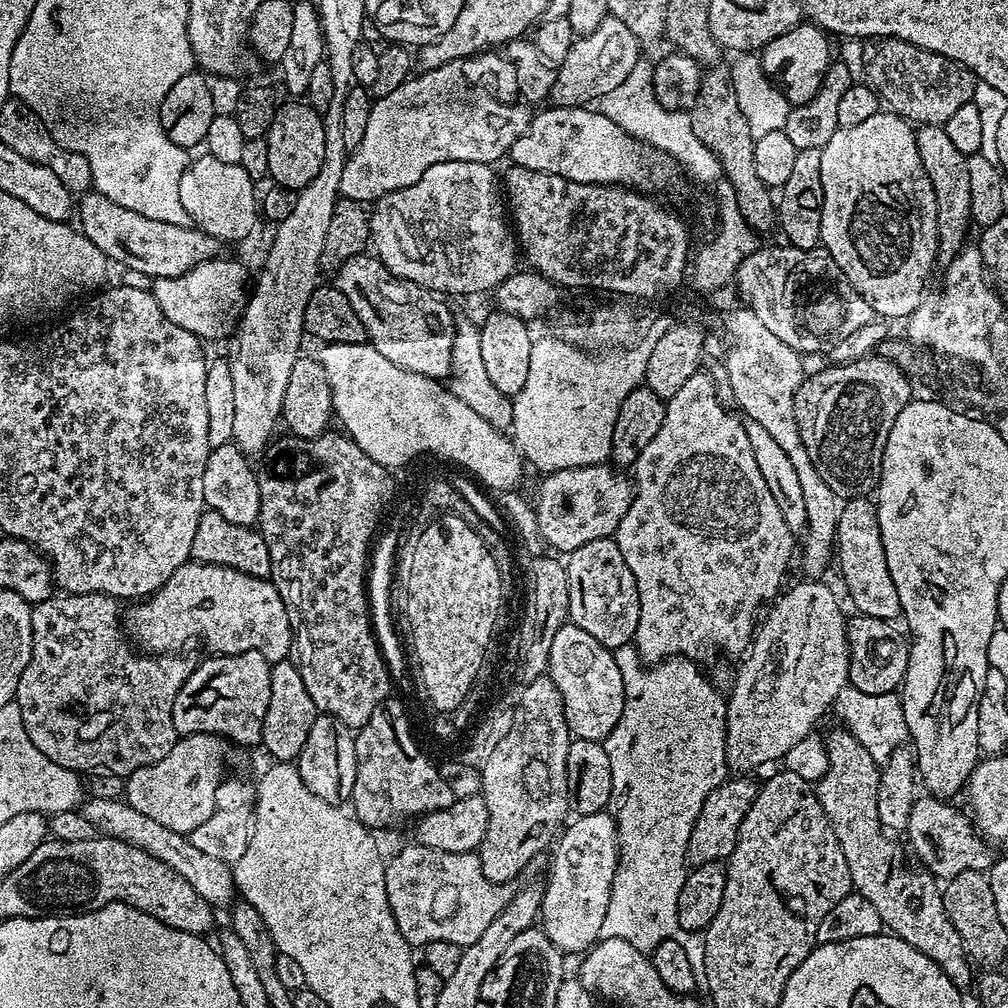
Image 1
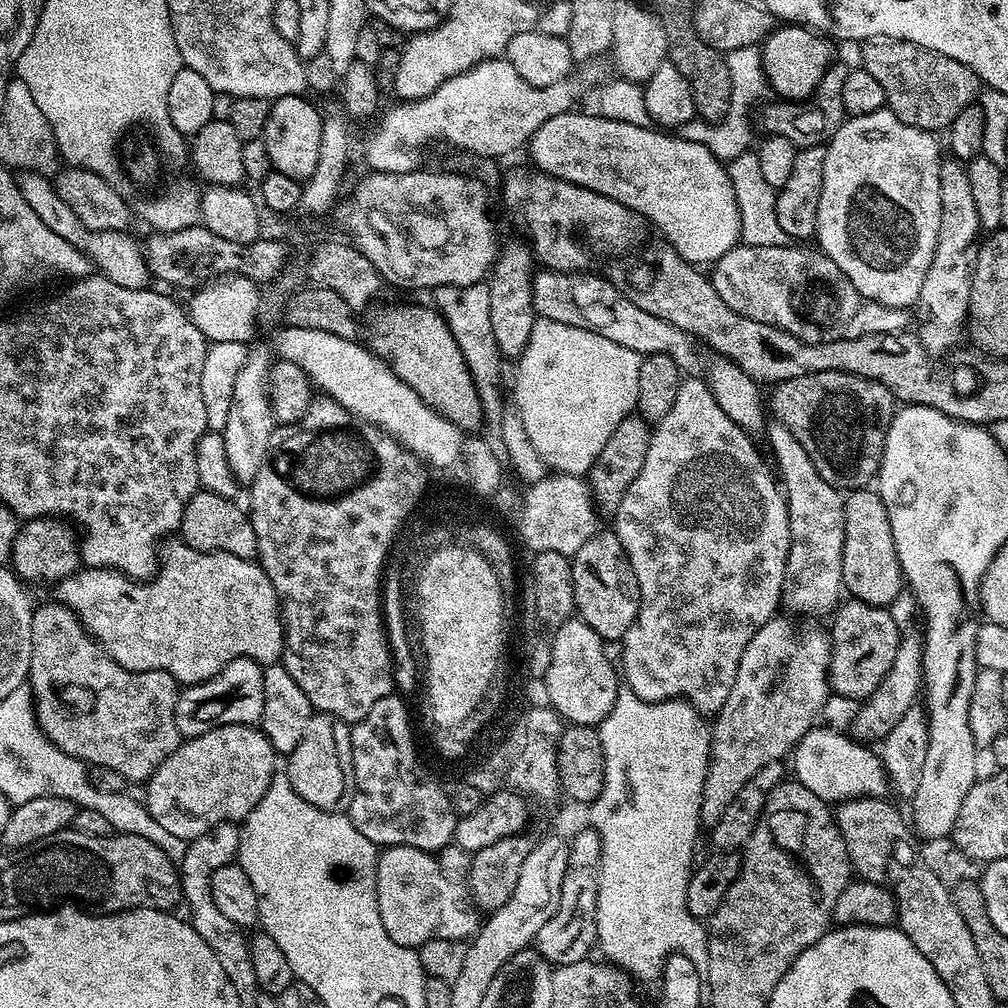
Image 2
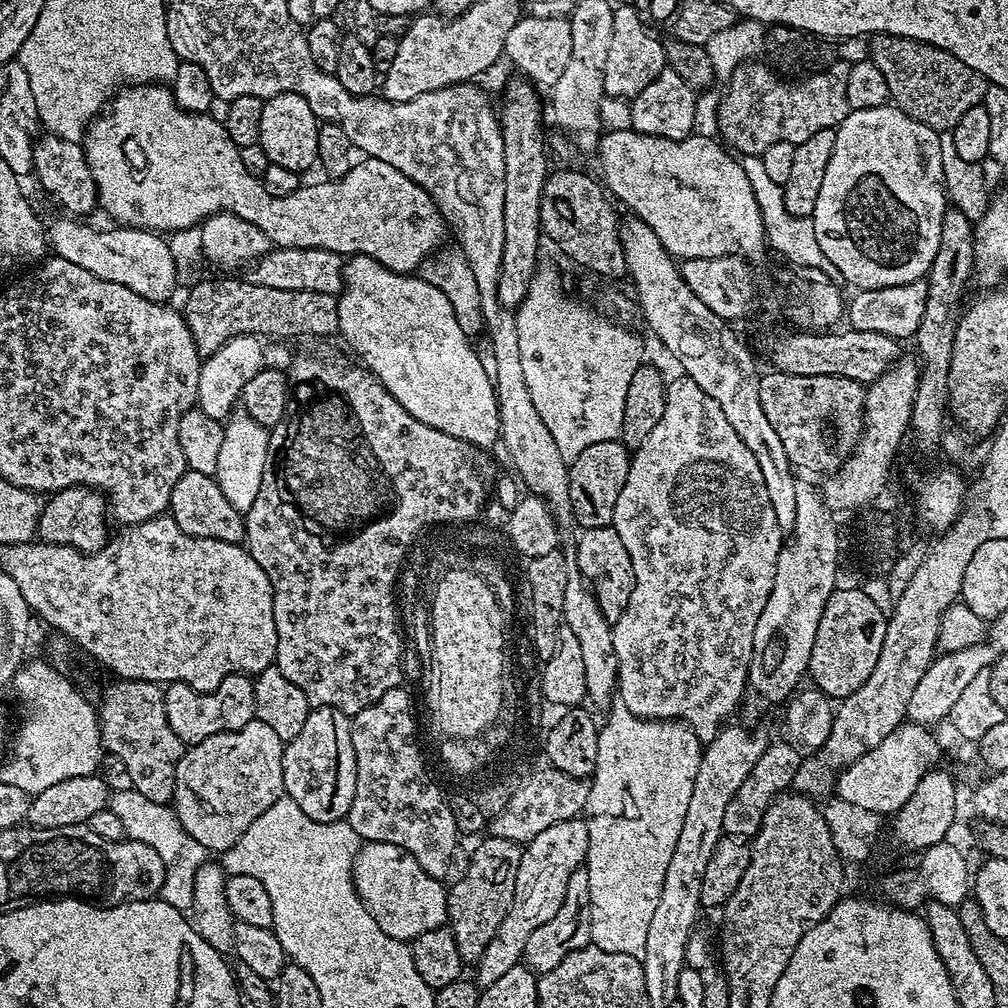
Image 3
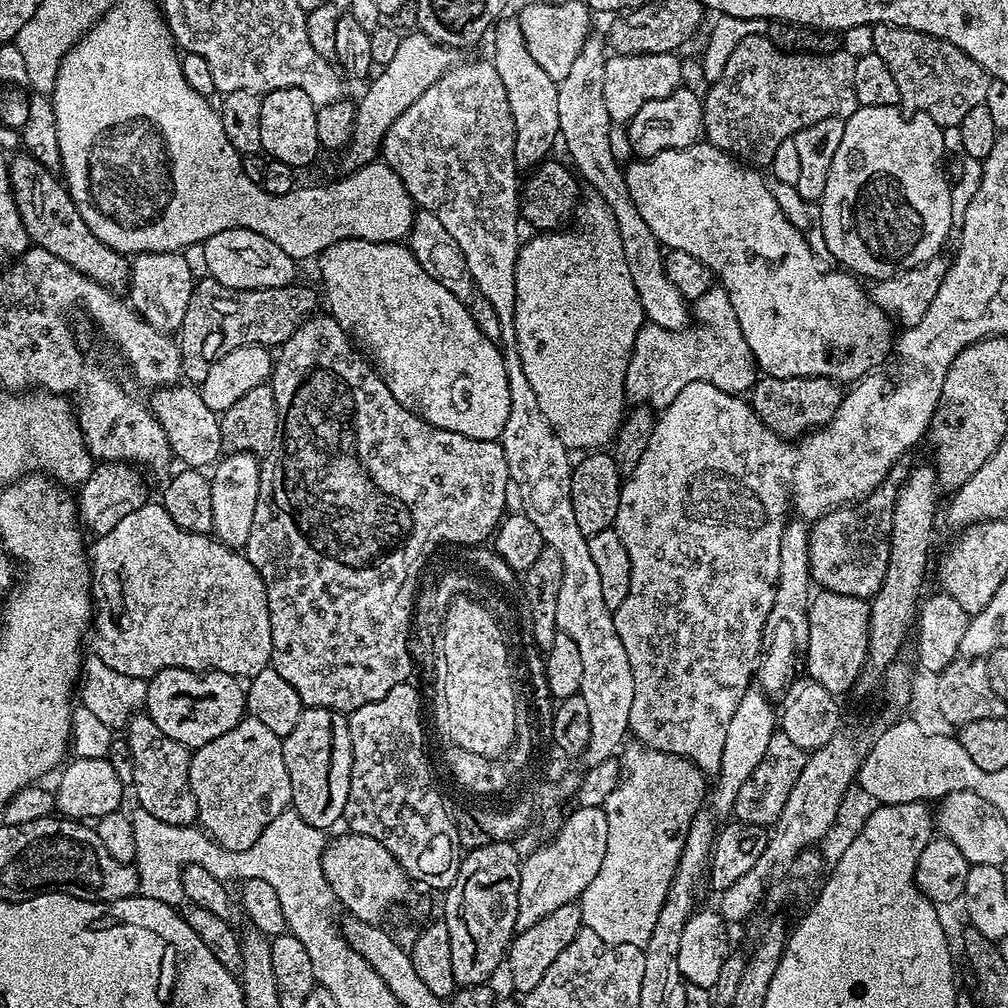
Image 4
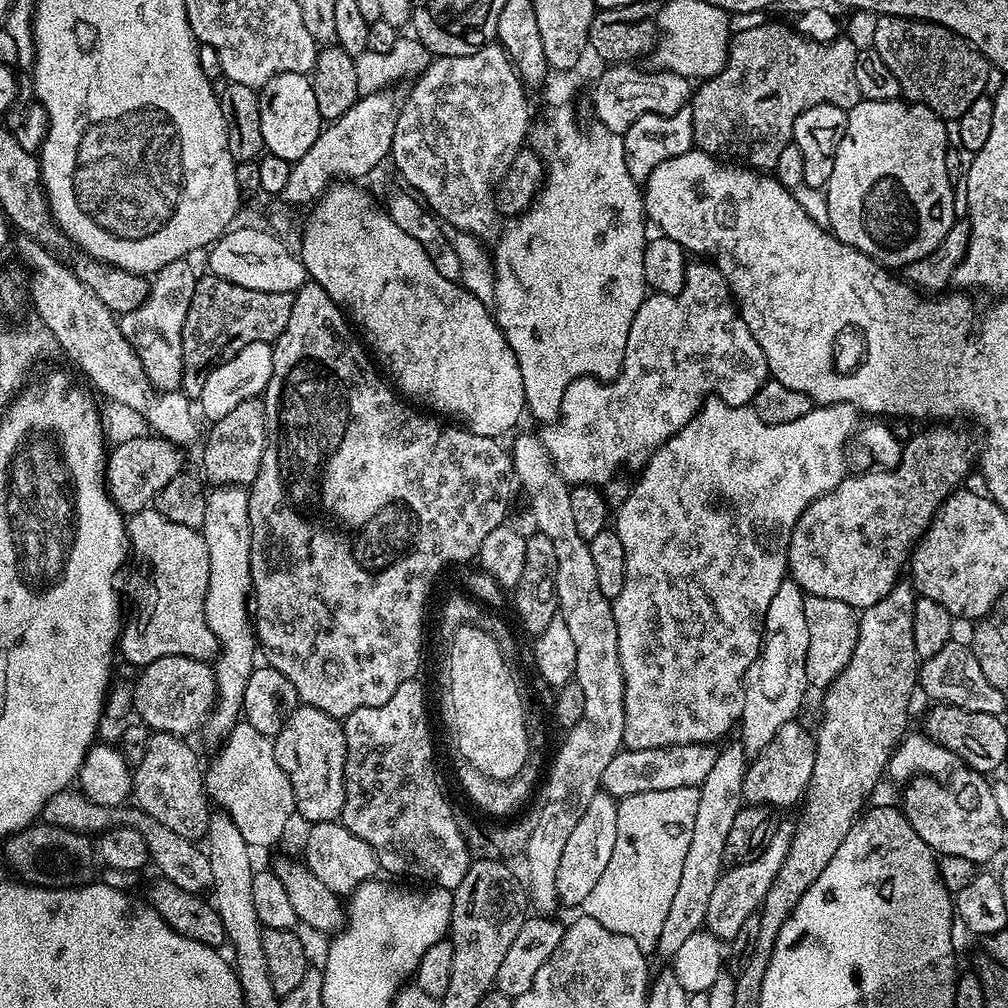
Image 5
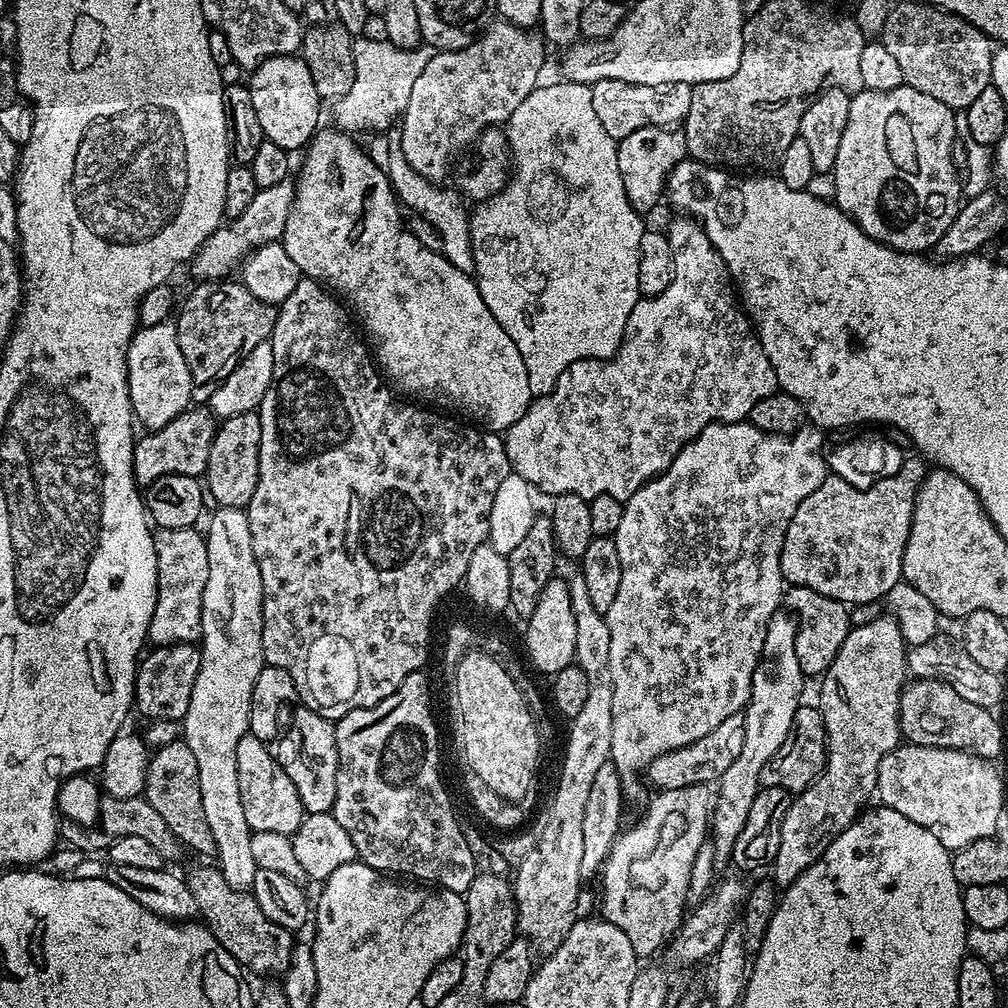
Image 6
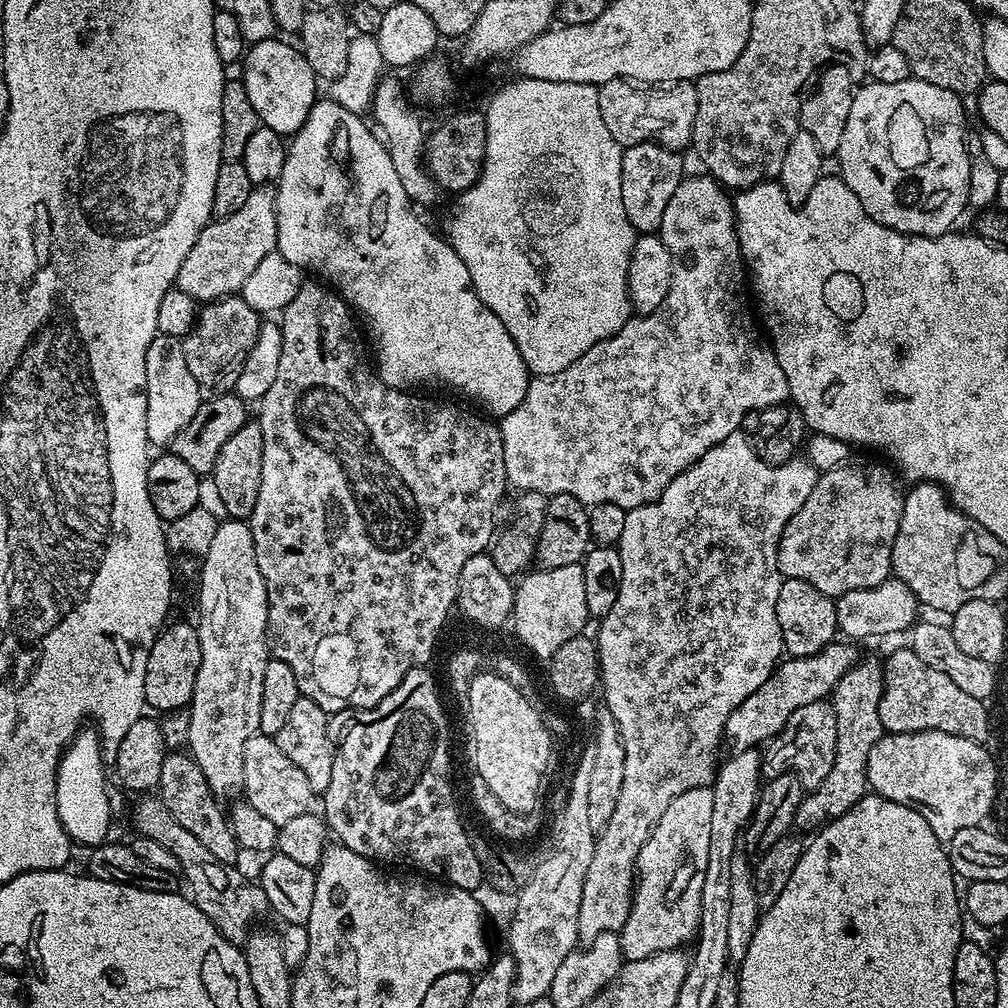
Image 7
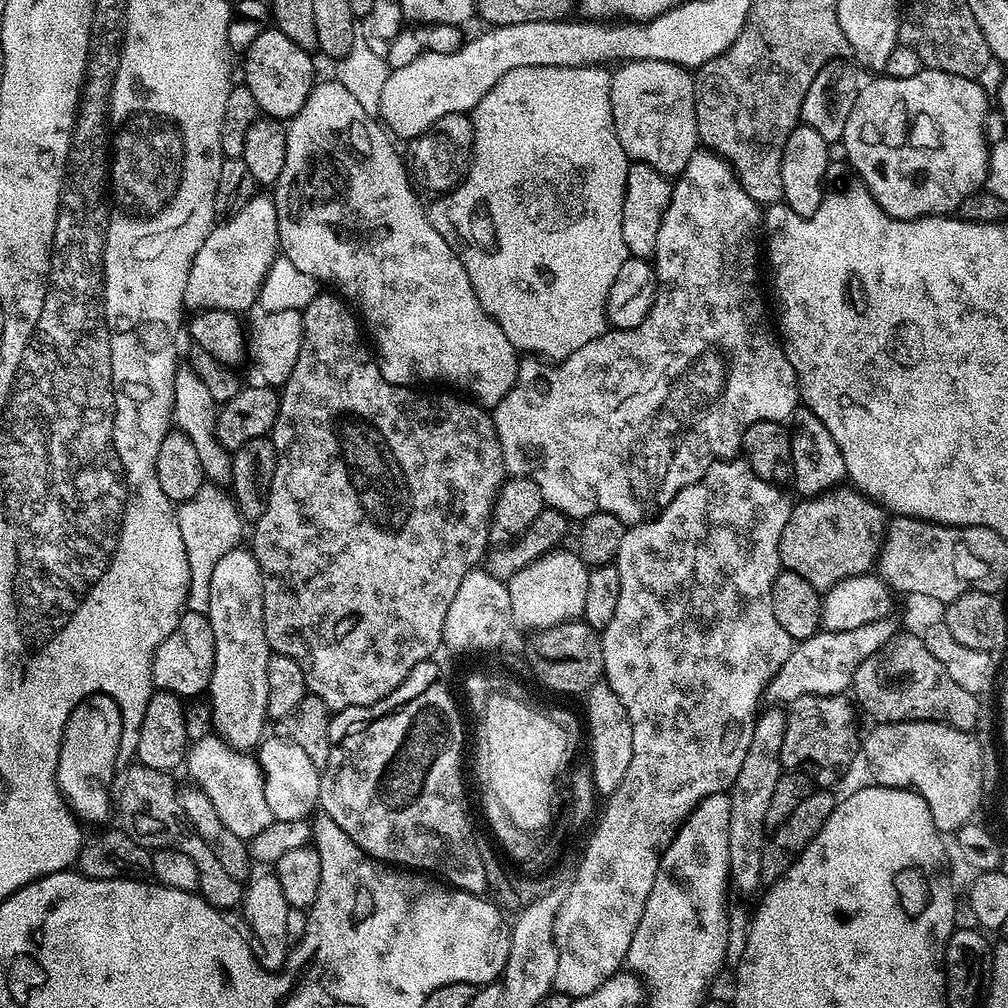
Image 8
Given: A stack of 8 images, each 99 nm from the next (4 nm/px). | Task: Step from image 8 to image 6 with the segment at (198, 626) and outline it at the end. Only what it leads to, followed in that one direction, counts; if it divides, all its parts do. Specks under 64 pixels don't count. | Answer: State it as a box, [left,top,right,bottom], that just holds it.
[135,644,200,721]

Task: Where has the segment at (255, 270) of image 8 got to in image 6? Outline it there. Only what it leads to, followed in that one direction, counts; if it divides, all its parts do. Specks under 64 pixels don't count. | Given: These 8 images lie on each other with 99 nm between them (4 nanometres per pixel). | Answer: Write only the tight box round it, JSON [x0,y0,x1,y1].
[190,179,296,281]

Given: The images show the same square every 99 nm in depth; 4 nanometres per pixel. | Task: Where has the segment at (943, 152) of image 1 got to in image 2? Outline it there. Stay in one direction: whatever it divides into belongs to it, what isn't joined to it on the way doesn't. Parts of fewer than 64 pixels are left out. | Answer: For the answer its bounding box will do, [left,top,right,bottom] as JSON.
[914,158,982,358]

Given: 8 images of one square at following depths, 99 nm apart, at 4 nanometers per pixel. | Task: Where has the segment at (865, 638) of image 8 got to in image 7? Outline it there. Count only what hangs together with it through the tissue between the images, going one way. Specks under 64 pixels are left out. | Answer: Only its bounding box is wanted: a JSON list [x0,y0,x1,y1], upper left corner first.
[724,642,858,753]

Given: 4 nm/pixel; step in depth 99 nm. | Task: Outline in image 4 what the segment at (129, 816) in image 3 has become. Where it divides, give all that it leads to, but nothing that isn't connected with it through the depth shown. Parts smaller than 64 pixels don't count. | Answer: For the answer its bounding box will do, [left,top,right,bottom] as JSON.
[129,806,218,908]

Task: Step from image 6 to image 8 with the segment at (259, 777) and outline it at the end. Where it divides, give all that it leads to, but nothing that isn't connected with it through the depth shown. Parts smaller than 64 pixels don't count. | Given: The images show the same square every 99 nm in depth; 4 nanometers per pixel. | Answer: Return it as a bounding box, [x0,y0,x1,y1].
[254,734,320,820]

